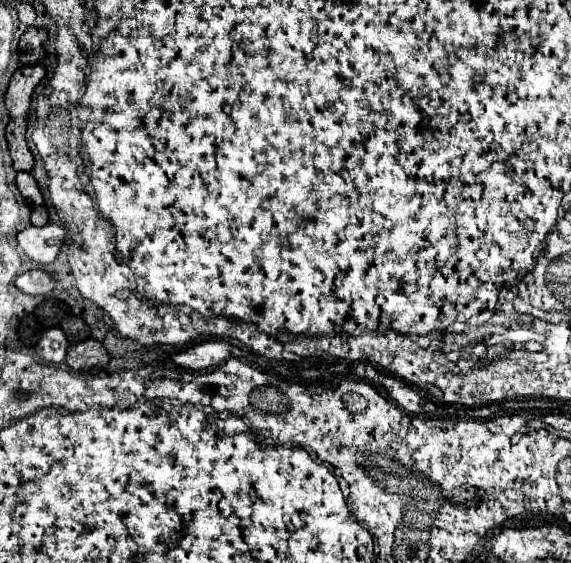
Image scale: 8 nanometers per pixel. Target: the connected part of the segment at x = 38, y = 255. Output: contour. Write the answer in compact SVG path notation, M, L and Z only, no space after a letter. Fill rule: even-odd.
M47 224L41 228L29 226L17 234L17 242L37 264L51 264L65 242L65 230L57 224Z

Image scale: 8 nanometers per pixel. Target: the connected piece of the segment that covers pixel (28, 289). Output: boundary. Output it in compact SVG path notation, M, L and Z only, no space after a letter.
M29 270L17 276L17 288L25 294L49 294L55 288L55 280L45 270Z

